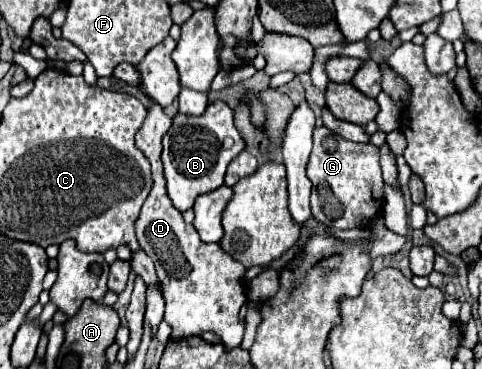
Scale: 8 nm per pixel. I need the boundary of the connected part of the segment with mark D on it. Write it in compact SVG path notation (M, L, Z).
M151 100L151 108L149 114L145 118L145 124L141 126L141 130L135 136L137 146L143 150L143 154L147 156L147 160L151 162L151 170L153 170L153 188L141 208L141 216L135 222L135 230L137 230L137 240L143 248L143 252L155 260L155 268L157 268L157 276L161 280L161 288L163 288L163 298L165 298L165 322L173 328L173 338L189 338L189 336L199 336L201 332L213 332L221 338L225 350L233 350L241 344L243 340L243 332L245 332L245 320L239 318L239 310L247 300L245 294L245 286L241 282L243 274L245 274L245 266L241 266L241 262L233 260L229 254L225 254L221 250L219 244L205 244L199 240L199 234L195 230L193 224L187 224L181 216L181 212L171 204L169 196L167 196L167 188L165 188L165 176L163 176L163 164L161 164L161 138L163 134L171 128L171 118L163 112L161 106L157 106Z

